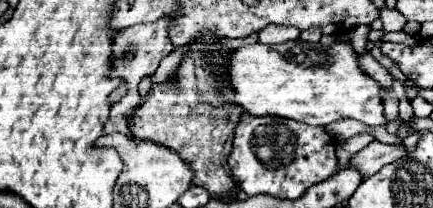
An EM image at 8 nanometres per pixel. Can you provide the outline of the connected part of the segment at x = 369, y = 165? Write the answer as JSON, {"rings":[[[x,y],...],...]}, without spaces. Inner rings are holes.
{"rings":[[[372,141],[368,147],[364,147],[362,151],[358,151],[356,155],[350,157],[350,165],[360,169],[360,173],[364,175],[364,179],[368,179],[370,175],[378,173],[384,165],[400,159],[406,155],[406,147],[404,145],[386,145],[380,141]]]}

